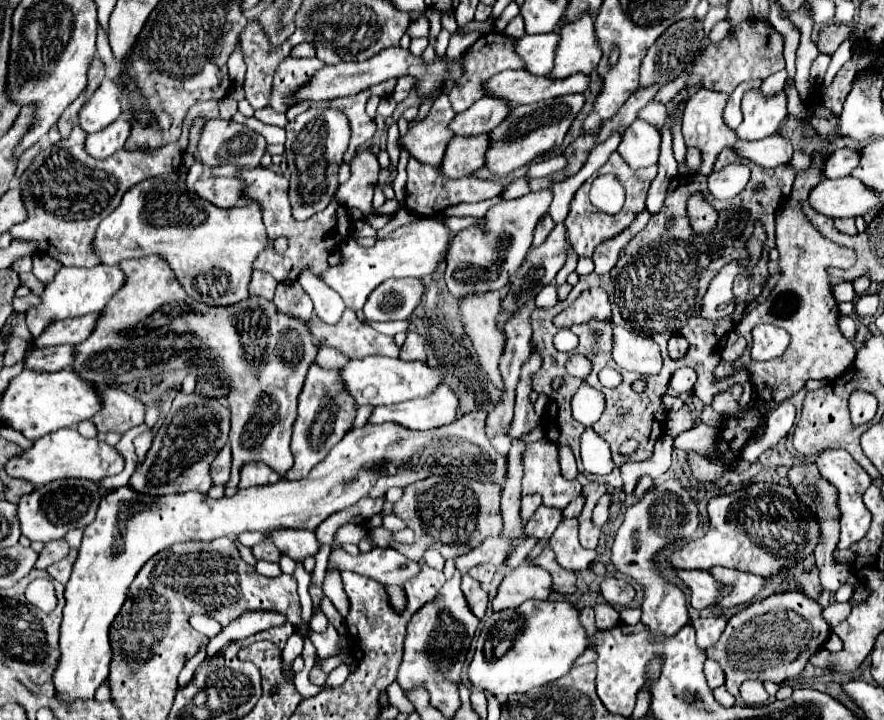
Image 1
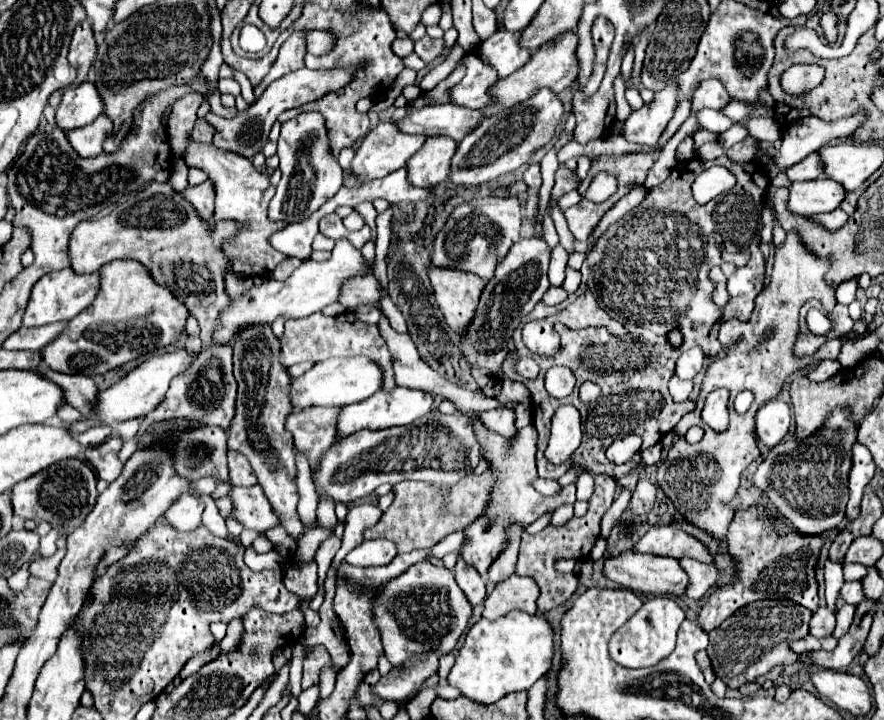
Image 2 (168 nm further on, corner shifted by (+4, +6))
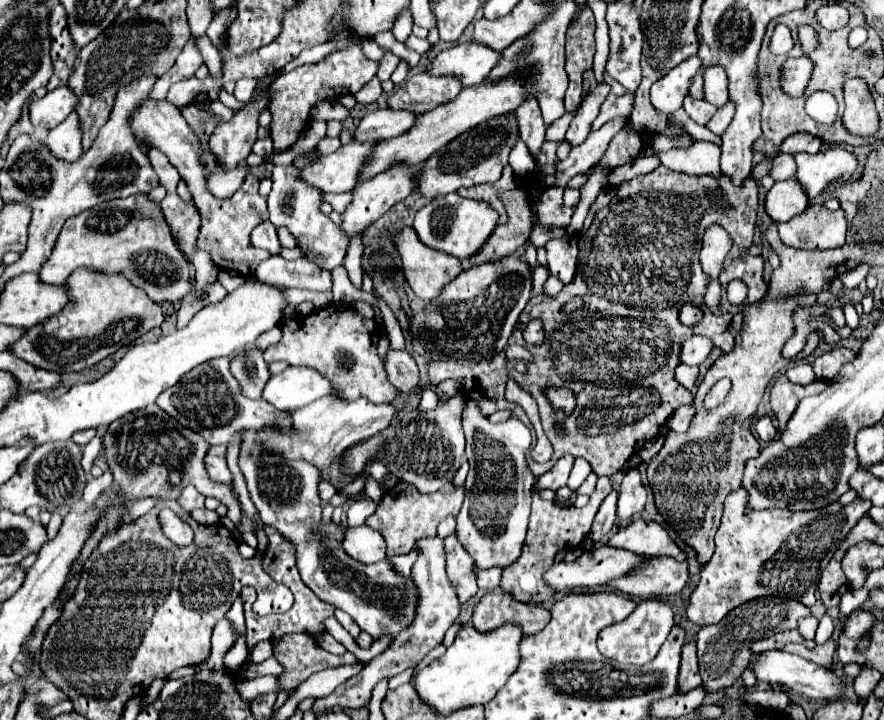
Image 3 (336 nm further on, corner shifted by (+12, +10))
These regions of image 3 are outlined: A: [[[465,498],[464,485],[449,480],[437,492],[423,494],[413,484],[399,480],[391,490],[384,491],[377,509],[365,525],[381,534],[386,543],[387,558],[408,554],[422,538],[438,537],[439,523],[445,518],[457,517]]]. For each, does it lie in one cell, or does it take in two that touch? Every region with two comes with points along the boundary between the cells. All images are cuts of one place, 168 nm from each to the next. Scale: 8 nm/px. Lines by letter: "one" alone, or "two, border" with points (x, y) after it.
A: one

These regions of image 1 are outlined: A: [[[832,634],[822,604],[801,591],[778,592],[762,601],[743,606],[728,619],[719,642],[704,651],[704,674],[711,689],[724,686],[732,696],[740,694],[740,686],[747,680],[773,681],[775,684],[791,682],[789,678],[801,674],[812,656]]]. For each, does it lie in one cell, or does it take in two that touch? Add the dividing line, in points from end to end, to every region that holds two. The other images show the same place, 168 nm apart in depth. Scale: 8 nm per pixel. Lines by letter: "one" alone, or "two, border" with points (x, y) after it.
A: two, border (706, 659), (714, 659), (719, 664), (725, 678), (724, 685)

